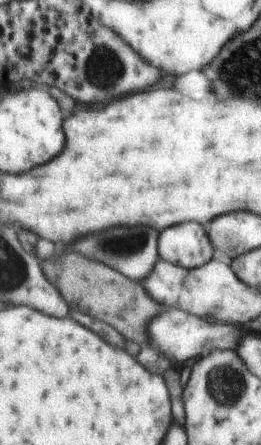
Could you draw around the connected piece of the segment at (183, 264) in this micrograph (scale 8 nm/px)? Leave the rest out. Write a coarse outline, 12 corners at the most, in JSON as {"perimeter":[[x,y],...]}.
{"perimeter":[[206,226],[162,231],[160,259],[187,270],[215,251]]}

